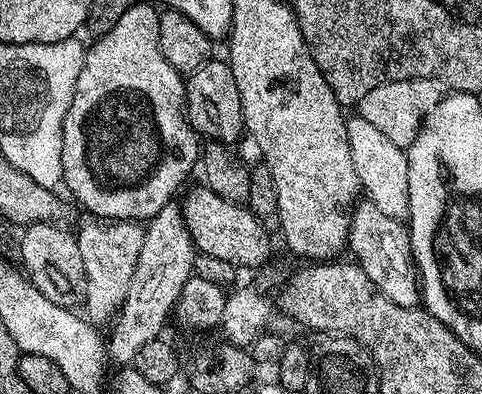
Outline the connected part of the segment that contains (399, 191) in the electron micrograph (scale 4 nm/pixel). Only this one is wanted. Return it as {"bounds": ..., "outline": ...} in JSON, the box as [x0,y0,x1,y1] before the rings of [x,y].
{"bounds":[347,116,410,219],"outline":[[[359,116],[349,117],[347,124],[350,160],[354,160],[354,172],[358,172],[363,197],[384,215],[407,219],[410,212],[410,172],[405,147],[393,144],[381,130],[374,128],[374,124]]]}

